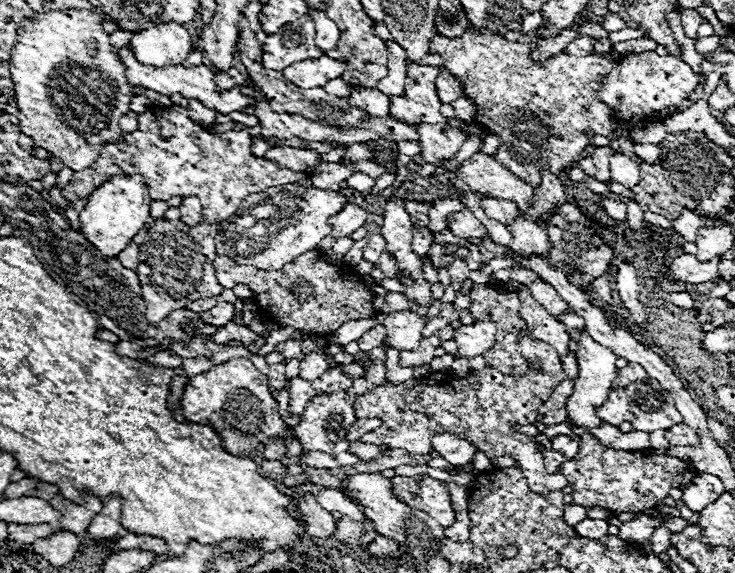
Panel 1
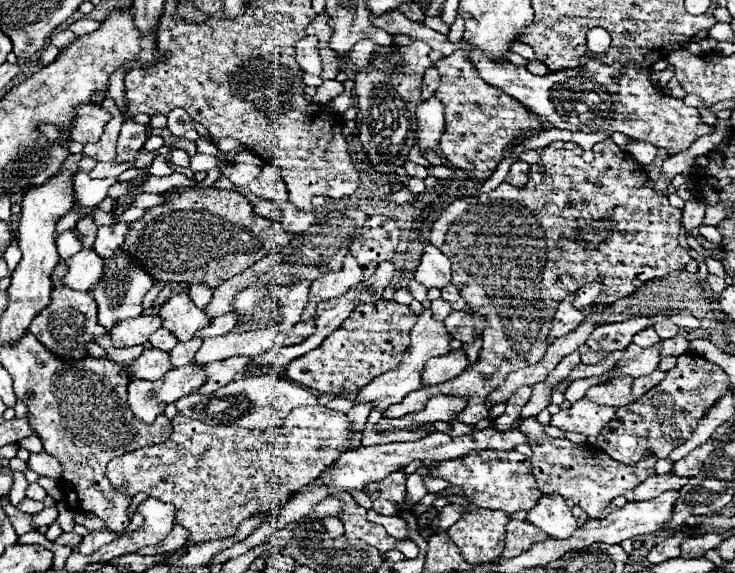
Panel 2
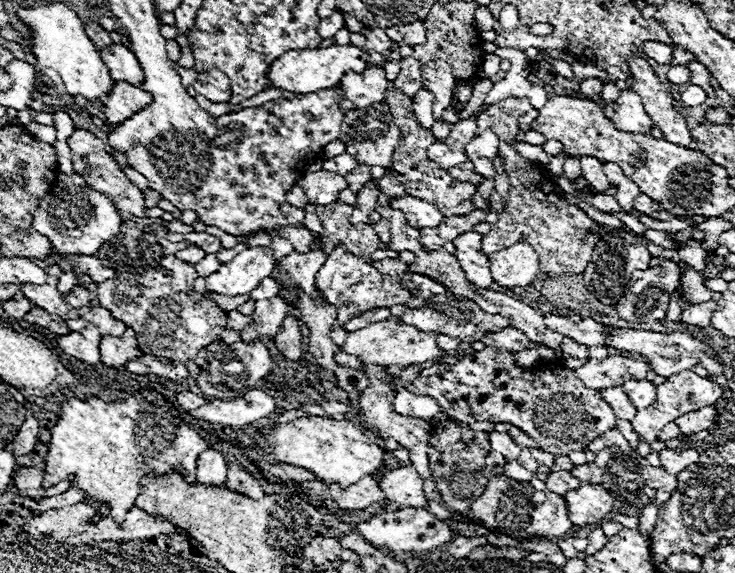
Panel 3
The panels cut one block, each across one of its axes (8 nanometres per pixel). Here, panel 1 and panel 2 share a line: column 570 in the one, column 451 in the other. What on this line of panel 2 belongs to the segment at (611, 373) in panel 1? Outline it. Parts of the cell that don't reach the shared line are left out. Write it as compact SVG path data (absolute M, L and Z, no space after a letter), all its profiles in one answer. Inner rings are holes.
M432 396L426 402L426 408L414 414L406 414L406 418L394 418L394 420L380 420L374 424L374 432L386 432L386 430L416 430L424 424L434 422L452 422L454 414L458 410L466 408L466 398L462 396Z

